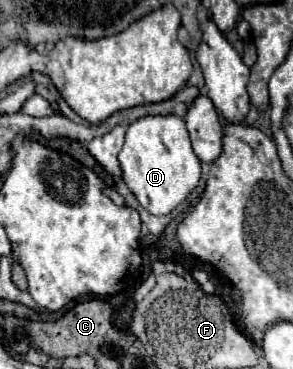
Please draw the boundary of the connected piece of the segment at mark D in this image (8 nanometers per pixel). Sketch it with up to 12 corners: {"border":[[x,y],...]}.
{"border":[[177,115],[133,121],[123,181],[153,215],[197,187],[201,165]]}

